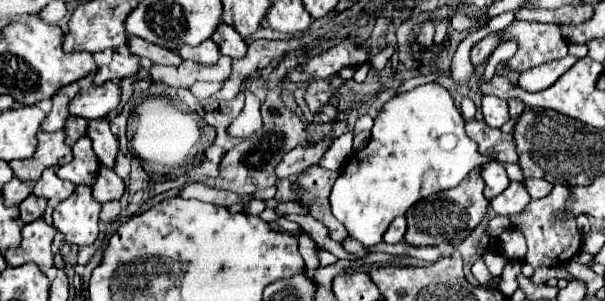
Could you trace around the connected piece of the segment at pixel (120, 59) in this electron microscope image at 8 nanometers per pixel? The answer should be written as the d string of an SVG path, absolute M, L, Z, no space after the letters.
M115 51L111 65L97 69L93 81L95 81L97 85L103 85L103 81L109 81L109 79L111 79L111 81L115 81L115 79L121 81L121 79L125 79L125 77L137 75L139 69L141 69L139 57L135 57L135 55L125 55L125 53L121 53L121 51Z

